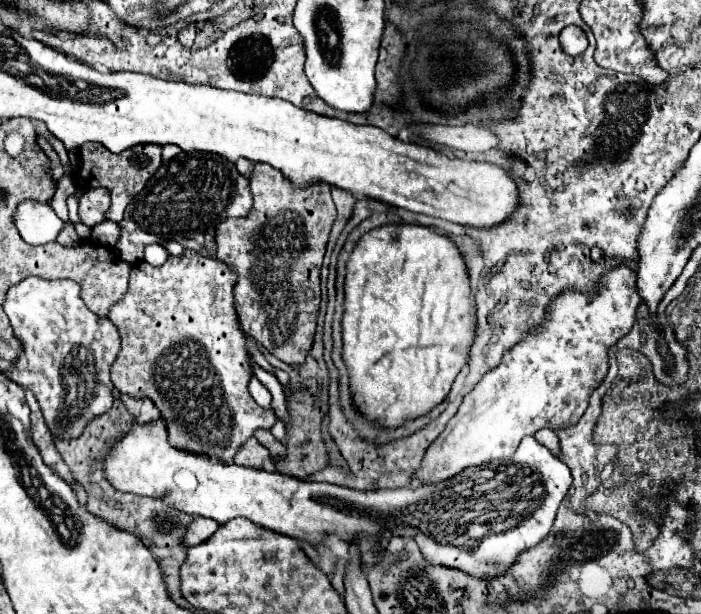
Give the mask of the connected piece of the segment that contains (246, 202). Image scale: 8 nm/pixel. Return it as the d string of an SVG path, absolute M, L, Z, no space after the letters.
M180 152L170 162L164 162L144 190L130 202L126 216L120 222L120 240L114 248L118 258L134 264L134 260L142 260L142 252L148 244L164 240L186 242L196 232L214 234L220 220L246 216L250 208L252 194L248 178L238 174L232 162L212 152Z

